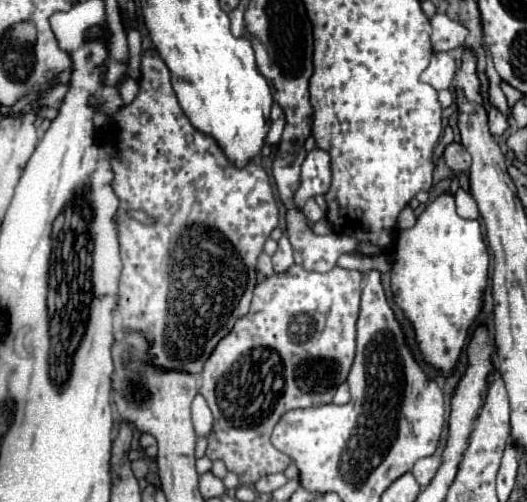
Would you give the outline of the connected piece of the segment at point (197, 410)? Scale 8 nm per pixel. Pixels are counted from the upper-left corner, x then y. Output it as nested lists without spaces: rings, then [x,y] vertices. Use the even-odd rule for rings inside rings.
[[[200,393],[192,401],[192,423],[198,435],[208,435],[212,429],[212,413]]]

